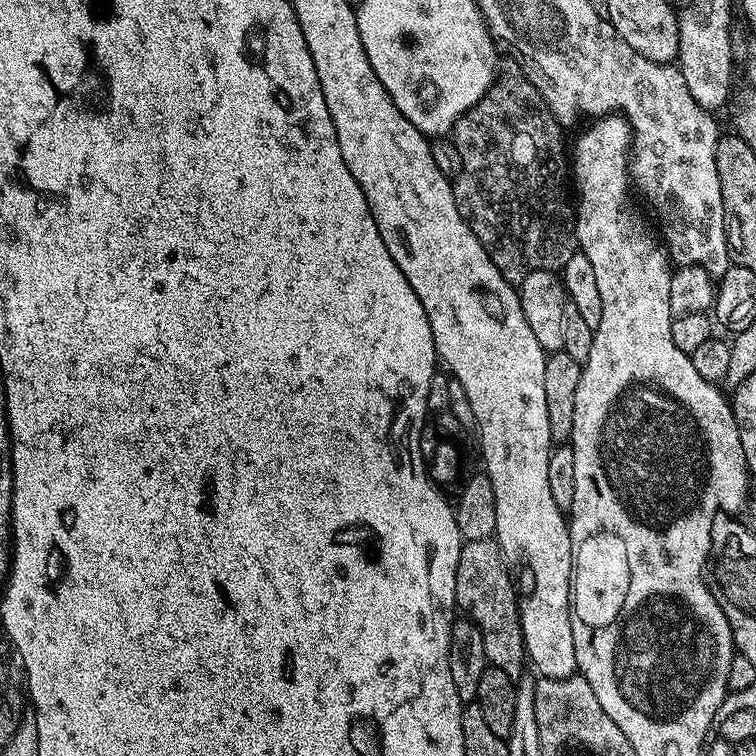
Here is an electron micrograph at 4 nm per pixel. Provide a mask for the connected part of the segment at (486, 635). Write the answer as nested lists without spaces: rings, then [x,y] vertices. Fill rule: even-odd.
[[[495,539],[464,540],[456,571],[456,606],[482,632],[489,665],[503,670],[517,681],[526,672],[526,653],[520,625],[520,604],[518,596],[516,600],[516,588],[512,585],[512,576],[507,567],[504,551]]]

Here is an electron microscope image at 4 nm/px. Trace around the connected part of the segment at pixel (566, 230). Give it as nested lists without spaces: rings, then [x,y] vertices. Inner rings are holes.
[[[508,58],[505,59],[505,64],[503,61],[499,65],[497,78],[490,86],[488,93],[477,104],[470,106],[470,110],[466,110],[466,114],[462,114],[458,118],[458,122],[450,133],[450,139],[456,144],[459,157],[462,158],[461,173],[452,180],[454,202],[458,202],[458,210],[462,214],[462,218],[470,226],[470,230],[474,230],[474,238],[478,238],[478,242],[482,242],[486,254],[490,254],[490,258],[494,262],[494,266],[498,266],[502,278],[506,278],[506,282],[510,282],[513,286],[519,286],[526,278],[526,274],[530,274],[534,270],[556,272],[564,269],[566,262],[570,262],[570,258],[578,250],[574,204],[570,199],[570,176],[568,173],[570,164],[566,159],[566,152],[564,156],[564,136],[560,132],[563,132],[562,126],[546,106],[542,94],[538,94],[535,86],[524,77],[524,71],[511,58]]]

